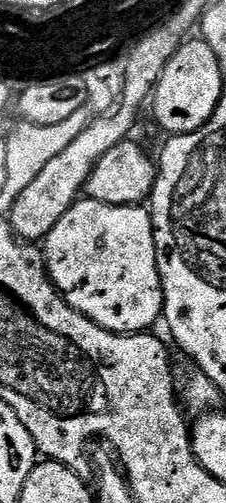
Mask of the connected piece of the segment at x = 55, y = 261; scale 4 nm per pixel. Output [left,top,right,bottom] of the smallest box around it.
[42,200,164,333]

